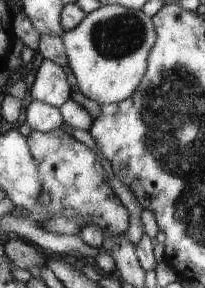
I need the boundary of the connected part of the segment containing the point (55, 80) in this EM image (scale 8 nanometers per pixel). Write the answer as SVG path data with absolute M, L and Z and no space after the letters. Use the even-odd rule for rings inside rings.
M45 59L39 66L35 82L28 88L28 92L34 101L56 108L72 99L72 87L67 82L65 70L59 64Z

